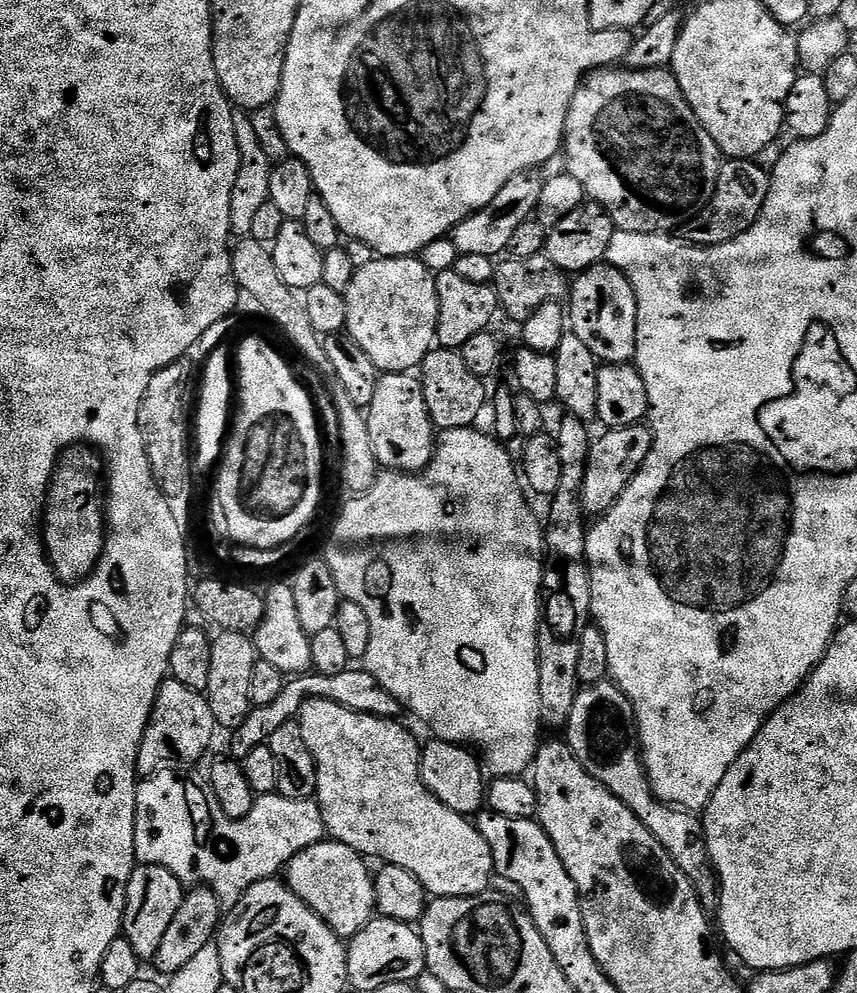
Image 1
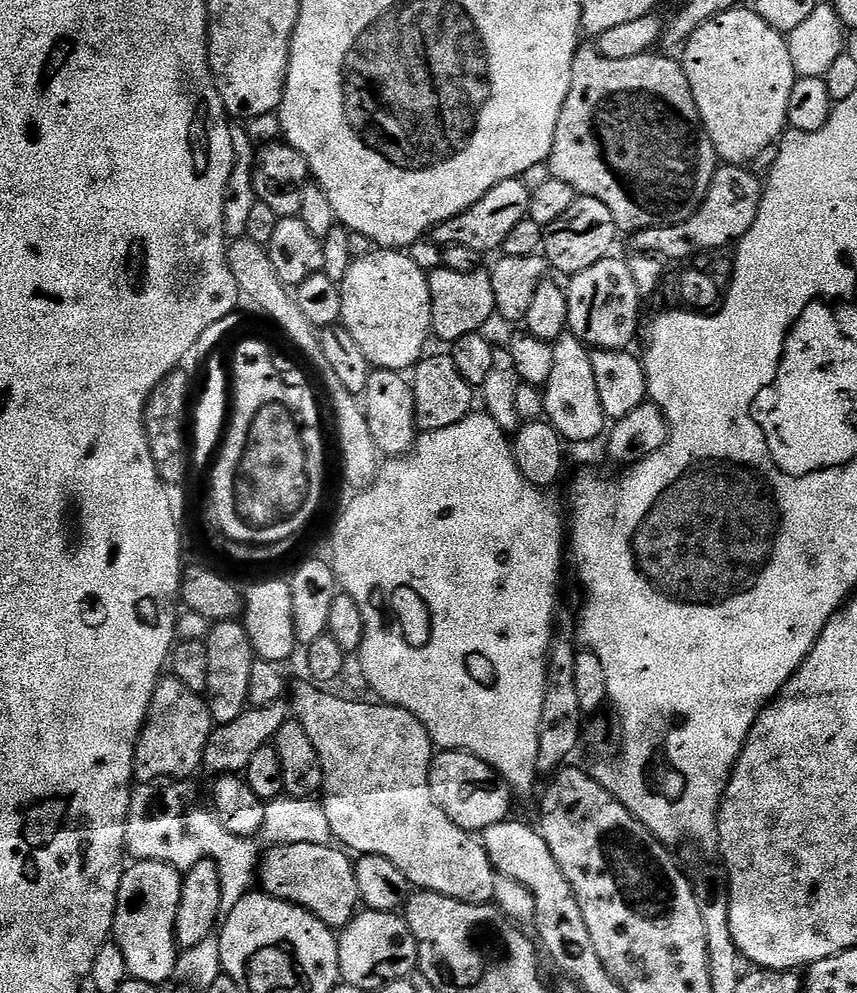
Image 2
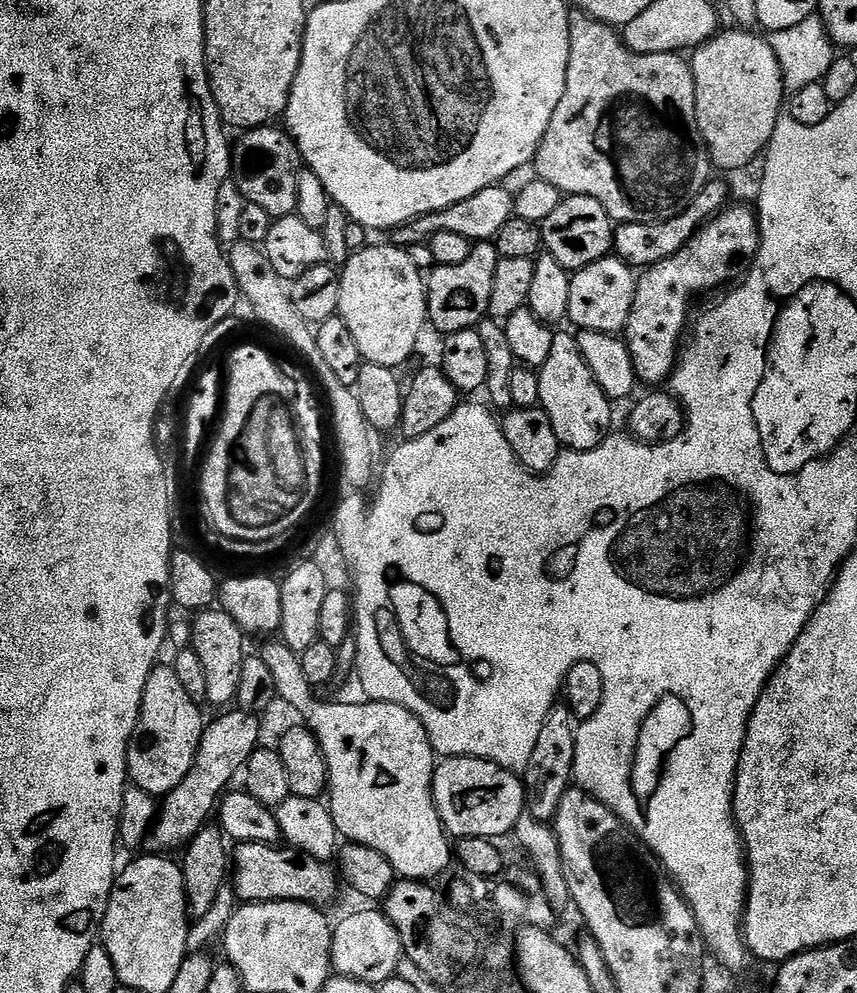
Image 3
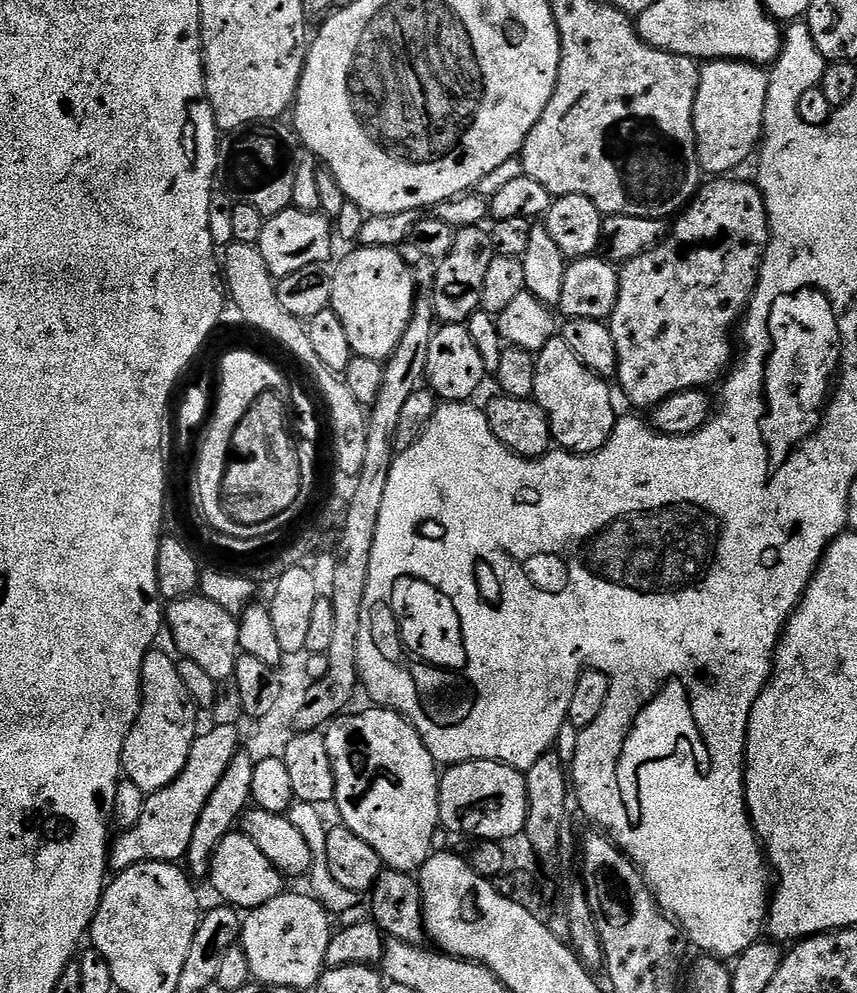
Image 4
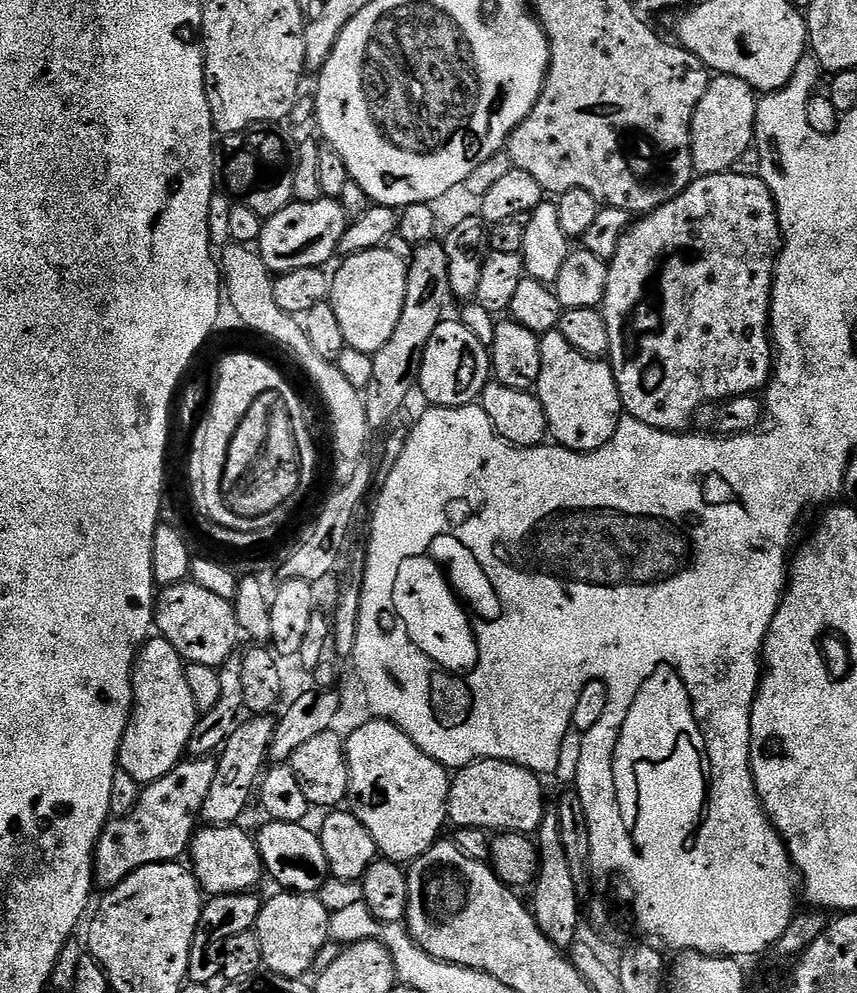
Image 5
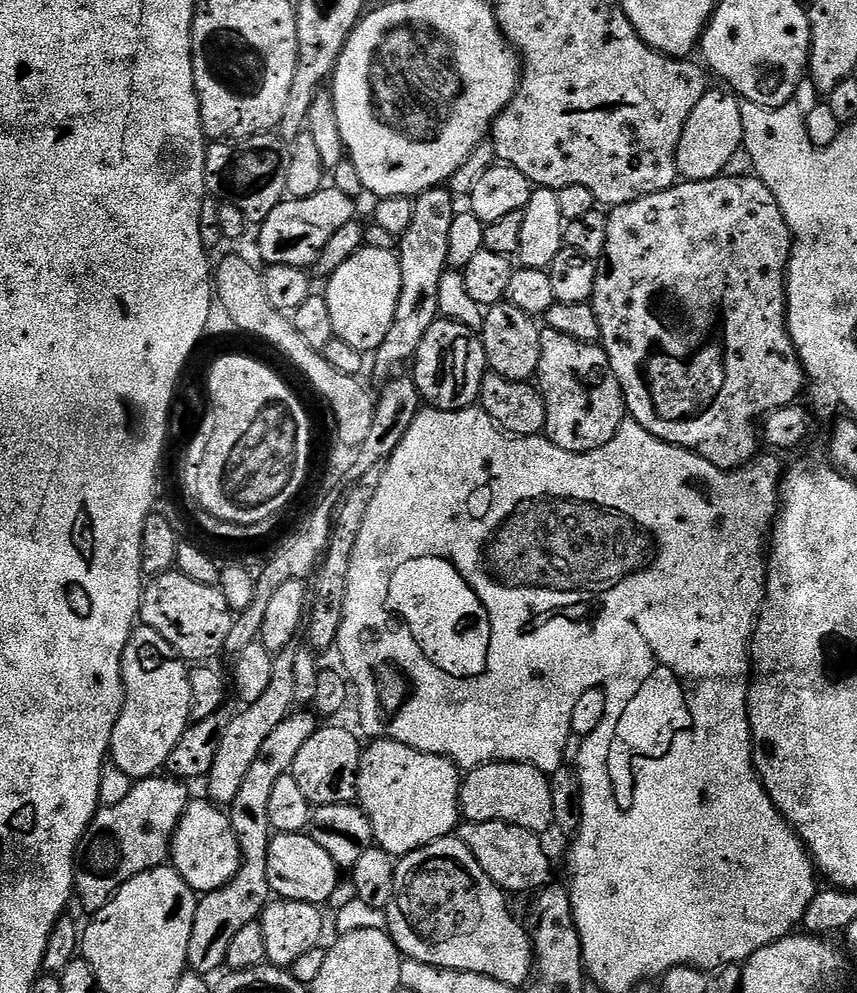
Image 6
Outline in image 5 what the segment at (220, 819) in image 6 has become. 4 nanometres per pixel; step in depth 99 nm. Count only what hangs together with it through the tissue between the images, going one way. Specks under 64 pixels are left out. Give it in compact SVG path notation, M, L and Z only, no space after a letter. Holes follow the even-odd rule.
M204 826L192 837L190 867L201 889L209 897L233 896L235 892L251 893L260 879L265 879L264 863L255 839L240 829L240 826Z

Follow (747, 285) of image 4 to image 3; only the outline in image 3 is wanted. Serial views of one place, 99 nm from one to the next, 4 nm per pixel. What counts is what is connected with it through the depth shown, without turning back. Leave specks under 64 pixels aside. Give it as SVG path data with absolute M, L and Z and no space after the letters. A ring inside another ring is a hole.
M725 207L713 220L699 228L678 254L639 273L626 339L636 378L641 385L663 385L660 383L663 380L665 383L676 371L678 353L686 336L684 323L688 320L692 299L703 292L714 291L720 283L731 285L741 273L751 268L760 245L760 221L757 213L748 209L751 207L732 207Z

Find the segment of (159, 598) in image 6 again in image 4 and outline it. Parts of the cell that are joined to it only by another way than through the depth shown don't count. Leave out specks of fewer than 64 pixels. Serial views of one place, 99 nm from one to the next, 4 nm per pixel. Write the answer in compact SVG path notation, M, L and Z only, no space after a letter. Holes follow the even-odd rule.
M199 594L171 601L166 608L166 628L172 631L172 640L183 659L198 662L198 666L202 666L202 670L217 682L231 681L235 677L240 626L237 617L222 610L222 606L214 606L214 602Z

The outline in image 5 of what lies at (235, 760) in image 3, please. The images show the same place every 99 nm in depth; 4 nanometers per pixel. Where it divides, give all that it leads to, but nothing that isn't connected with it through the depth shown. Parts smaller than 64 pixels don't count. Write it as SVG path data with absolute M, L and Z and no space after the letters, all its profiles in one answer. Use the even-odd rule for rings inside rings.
M193 757L180 761L170 774L163 775L155 782L145 785L140 792L139 800L130 814L109 819L100 833L97 847L100 853L93 857L93 871L95 877L104 877L105 887L116 887L134 870L144 865L173 863L183 853L187 853L195 835L203 802L216 774L217 759L215 757Z

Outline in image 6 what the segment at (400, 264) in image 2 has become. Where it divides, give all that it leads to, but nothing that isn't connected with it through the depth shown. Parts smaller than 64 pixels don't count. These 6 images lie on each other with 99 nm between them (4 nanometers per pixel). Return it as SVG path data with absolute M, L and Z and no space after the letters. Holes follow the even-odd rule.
M363 247L334 274L327 277L328 289L323 289L322 295L330 306L330 318L334 321L334 334L337 340L354 346L354 350L365 354L375 353L378 346L382 346L382 338L386 338L386 333L390 331L390 326L394 322L394 310L398 310L398 298L402 290L402 274L400 273L400 257L395 251L380 250Z

